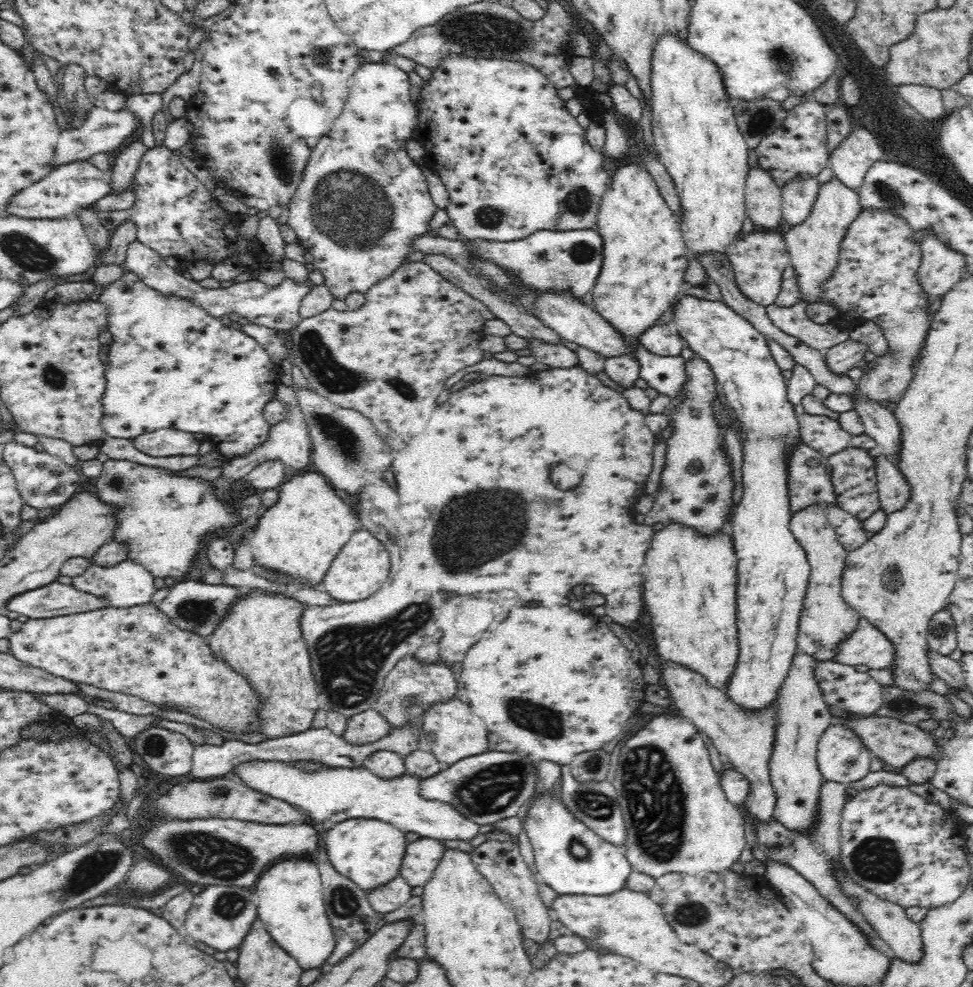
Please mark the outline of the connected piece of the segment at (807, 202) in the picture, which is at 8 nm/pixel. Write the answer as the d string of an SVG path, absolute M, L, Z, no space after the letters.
M815 176L794 178L781 188L782 221L786 224L801 223L813 207L822 183Z

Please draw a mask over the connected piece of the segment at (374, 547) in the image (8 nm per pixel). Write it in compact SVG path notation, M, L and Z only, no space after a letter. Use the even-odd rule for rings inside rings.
M354 532L350 538L341 546L331 562L330 570L322 578L320 587L328 592L336 601L357 601L358 599L369 597L380 586L386 583L386 578L390 576L390 558L386 558L386 550L376 538L366 532Z

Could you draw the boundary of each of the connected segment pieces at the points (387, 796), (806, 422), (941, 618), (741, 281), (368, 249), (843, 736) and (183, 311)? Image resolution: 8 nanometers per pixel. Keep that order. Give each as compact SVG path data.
M252 759L238 764L234 768L234 774L244 785L254 788L258 793L279 798L287 804L298 806L302 812L313 822L342 822L349 818L373 818L389 822L402 832L415 832L421 837L435 838L448 843L449 840L470 840L475 836L481 836L480 827L469 818L462 816L457 808L450 803L442 802L440 799L424 798L420 794L420 780L417 775L411 773L398 774L397 777L382 777L374 774L366 767L346 766L336 768L322 768L318 772L306 772L305 766L290 766L286 762L274 761L274 759Z
M798 414L802 443L816 450L824 458L851 447L849 432L842 430L838 421L824 415Z
M947 609L936 612L928 622L926 643L929 650L944 655L957 648L955 622Z
M758 229L754 233L738 236L727 246L726 255L740 291L764 308L774 304L775 292L779 289L781 268L786 265L786 243L783 234Z
M364 62L353 72L351 76L352 86L350 86L350 96L345 100L344 114L340 114L334 120L332 130L318 140L318 144L312 148L310 158L304 168L304 176L297 186L298 192L291 198L283 212L283 220L294 230L299 244L306 250L308 257L312 257L312 266L324 276L324 286L328 292L338 300L344 300L350 292L366 292L374 283L380 279L386 278L392 274L406 259L406 256L412 251L414 240L419 236L426 235L429 229L429 222L434 213L438 210L436 204L432 201L428 192L428 183L426 177L422 174L421 166L414 162L406 153L405 139L412 138L412 132L418 128L418 119L416 105L409 98L409 79L407 72L396 68L393 63L382 62Z
M832 723L820 735L816 758L823 778L850 784L870 772L871 752L846 725Z
M126 270L122 274L122 278L102 291L102 302L105 303L109 311L107 320L107 328L112 334L112 343L109 344L108 363L105 364L106 386L102 397L102 420L101 428L108 437L122 438L133 441L134 438L146 434L146 431L156 431L160 428L170 428L174 430L182 430L190 434L202 434L203 441L210 442L218 450L218 454L224 458L234 459L252 453L258 446L266 442L271 426L268 425L263 415L264 405L274 398L274 393L280 381L278 381L278 373L274 371L275 362L270 355L260 346L254 338L244 334L241 330L224 325L219 318L210 316L197 302L186 300L179 296L166 296L156 292L153 288L146 286L136 274Z

